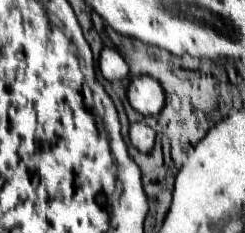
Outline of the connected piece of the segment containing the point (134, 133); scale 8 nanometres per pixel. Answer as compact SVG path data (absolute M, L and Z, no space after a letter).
M137 122L129 126L129 140L139 152L149 152L155 144L155 132L147 124Z

